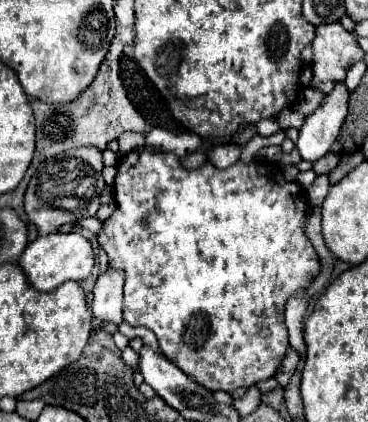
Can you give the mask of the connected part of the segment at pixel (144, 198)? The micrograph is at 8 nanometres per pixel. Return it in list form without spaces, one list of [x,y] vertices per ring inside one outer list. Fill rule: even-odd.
[[[148,148],[144,150],[134,150],[122,158],[126,164],[124,168],[118,168],[116,176],[116,212],[104,222],[104,230],[98,236],[98,244],[106,250],[110,258],[112,268],[122,268],[126,270],[126,284],[124,284],[124,320],[132,326],[146,326],[150,328],[160,344],[160,350],[178,362],[178,366],[192,376],[198,384],[202,384],[208,390],[224,390],[224,392],[234,392],[236,388],[250,388],[256,382],[268,380],[274,376],[278,370],[286,348],[288,348],[288,330],[284,326],[284,306],[288,296],[298,292],[300,288],[306,288],[314,276],[320,270],[320,260],[316,250],[312,248],[310,240],[302,232],[302,222],[306,218],[308,206],[306,206],[306,192],[302,190],[300,184],[286,182],[282,172],[276,166],[260,166],[258,162],[252,164],[242,164],[236,162],[234,166],[226,170],[218,170],[210,162],[206,162],[198,170],[184,170],[180,166],[180,160],[174,154],[162,154],[162,152],[150,152]],[[154,172],[156,174],[156,184],[150,186],[150,190],[142,188],[142,178],[146,174]]]

